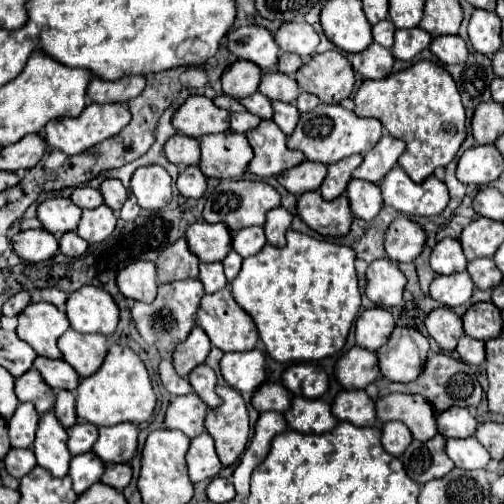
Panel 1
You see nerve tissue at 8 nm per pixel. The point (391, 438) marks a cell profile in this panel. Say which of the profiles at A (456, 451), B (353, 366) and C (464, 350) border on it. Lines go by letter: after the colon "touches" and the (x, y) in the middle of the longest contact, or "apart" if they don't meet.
A: apart
B: apart
C: apart

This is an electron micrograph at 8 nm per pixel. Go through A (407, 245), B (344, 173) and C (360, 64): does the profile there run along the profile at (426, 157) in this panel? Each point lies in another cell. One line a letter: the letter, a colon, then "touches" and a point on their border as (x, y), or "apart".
A: apart
B: apart
C: touches (377, 79)

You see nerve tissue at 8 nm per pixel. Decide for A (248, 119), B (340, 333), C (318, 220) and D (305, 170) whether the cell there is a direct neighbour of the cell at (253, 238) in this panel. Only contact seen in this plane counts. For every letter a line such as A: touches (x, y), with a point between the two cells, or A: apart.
A: apart
B: touches (256, 252)
C: apart
D: apart

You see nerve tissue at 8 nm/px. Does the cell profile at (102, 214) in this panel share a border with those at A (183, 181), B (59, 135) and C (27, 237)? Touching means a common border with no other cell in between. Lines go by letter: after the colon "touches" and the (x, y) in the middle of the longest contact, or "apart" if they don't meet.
A: apart
B: apart
C: apart

